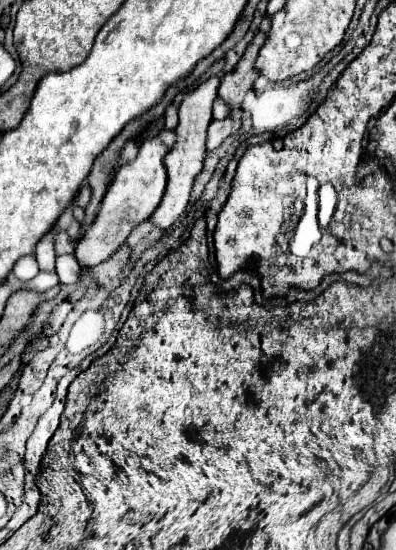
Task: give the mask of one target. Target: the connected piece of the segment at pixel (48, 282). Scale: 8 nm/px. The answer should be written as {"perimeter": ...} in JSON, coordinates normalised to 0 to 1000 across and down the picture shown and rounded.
{"perimeter":[[[96,496],[86,507],[76,507],[76,511],[61,511],[61,522],[66,525],[91,525],[91,529],[121,529],[121,525],[131,525],[136,518],[146,518],[149,505],[141,496]]]}

